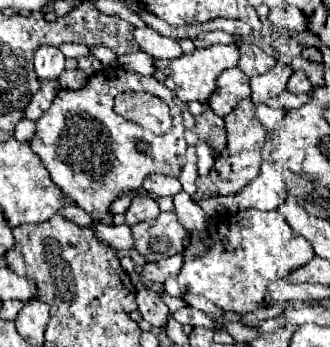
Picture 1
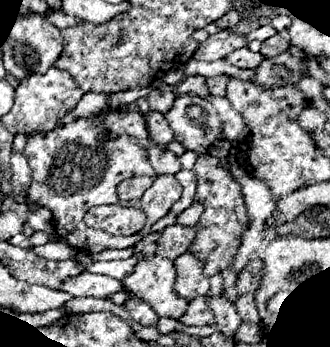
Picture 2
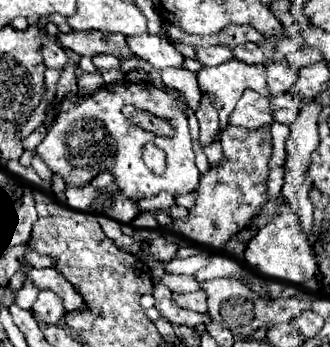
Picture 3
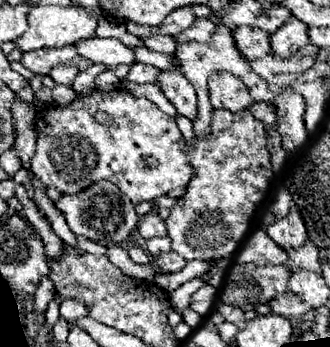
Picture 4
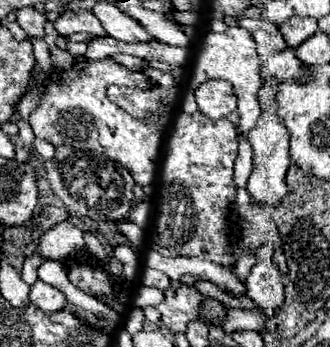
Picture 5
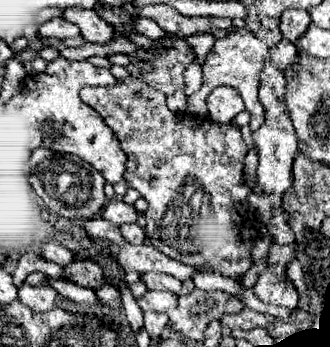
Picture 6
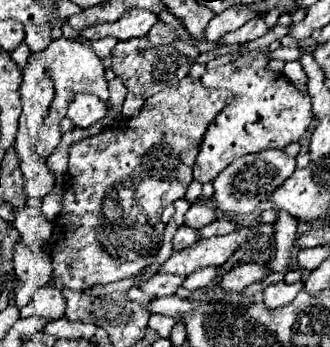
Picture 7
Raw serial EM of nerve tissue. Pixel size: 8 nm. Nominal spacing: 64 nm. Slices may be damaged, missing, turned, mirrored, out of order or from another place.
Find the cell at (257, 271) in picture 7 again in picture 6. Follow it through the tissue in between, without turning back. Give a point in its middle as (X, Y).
(86, 274)

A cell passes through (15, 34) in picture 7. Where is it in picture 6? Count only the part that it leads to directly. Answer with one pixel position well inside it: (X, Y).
(293, 24)

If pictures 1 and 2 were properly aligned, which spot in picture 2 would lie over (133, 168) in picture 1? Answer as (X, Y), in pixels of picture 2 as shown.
(135, 164)

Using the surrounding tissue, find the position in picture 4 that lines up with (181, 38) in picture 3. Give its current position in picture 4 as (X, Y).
(135, 34)

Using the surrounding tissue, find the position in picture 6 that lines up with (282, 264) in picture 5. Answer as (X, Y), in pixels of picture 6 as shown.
(292, 261)

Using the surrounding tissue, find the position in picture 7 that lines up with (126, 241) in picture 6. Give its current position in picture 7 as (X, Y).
(189, 246)

